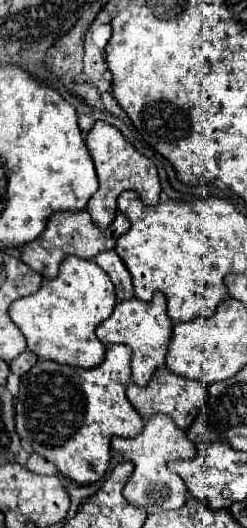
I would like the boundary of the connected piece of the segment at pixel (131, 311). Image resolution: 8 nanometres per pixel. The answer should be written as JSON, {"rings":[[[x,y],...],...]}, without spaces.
{"rings":[[[156,291],[154,299],[148,303],[136,297],[118,301],[112,315],[98,325],[96,335],[104,345],[112,345],[112,343],[130,345],[132,347],[132,381],[136,385],[146,385],[152,373],[164,365],[168,343],[172,337],[172,319],[166,313],[166,297],[162,295],[162,291]]]}

